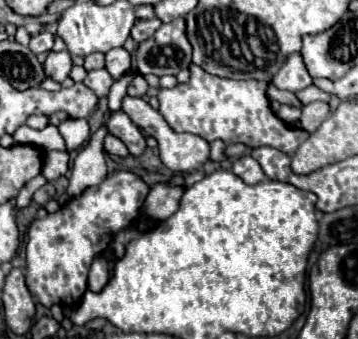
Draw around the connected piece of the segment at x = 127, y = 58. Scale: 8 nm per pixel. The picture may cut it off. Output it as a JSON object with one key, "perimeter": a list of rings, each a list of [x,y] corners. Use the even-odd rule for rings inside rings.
{"perimeter":[[[123,47],[111,49],[111,51],[105,55],[105,59],[107,59],[105,69],[111,73],[113,79],[119,79],[119,77],[121,77],[123,73],[127,73],[127,71],[131,69],[131,65],[133,65],[131,55],[129,55]]]}

